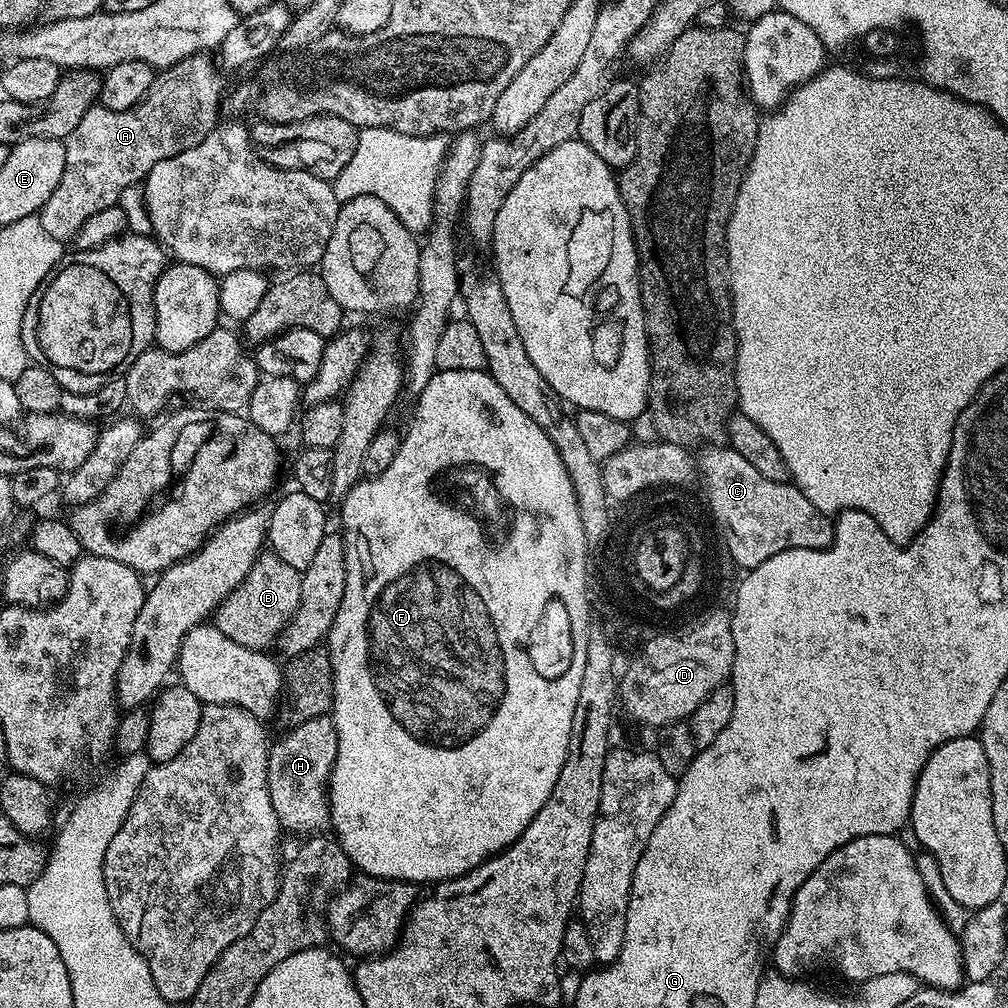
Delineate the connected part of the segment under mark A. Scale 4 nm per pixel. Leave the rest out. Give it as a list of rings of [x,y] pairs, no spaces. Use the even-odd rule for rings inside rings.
[[[207,55],[191,56],[172,68],[159,73],[148,96],[130,110],[115,112],[94,106],[86,110],[82,122],[74,126],[66,146],[66,170],[62,170],[62,182],[54,194],[40,207],[39,218],[46,234],[61,242],[71,241],[82,230],[83,223],[107,207],[119,205],[120,196],[126,189],[139,185],[145,176],[166,158],[182,150],[190,150],[213,132],[222,116],[222,97],[225,95],[224,80],[216,73],[217,65],[208,61]]]

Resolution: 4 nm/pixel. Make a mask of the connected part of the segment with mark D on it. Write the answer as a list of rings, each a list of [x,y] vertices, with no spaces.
[[[712,610],[707,619],[672,636],[663,636],[638,652],[632,668],[623,669],[618,680],[618,704],[632,720],[659,730],[665,724],[687,721],[706,694],[732,675],[734,662],[732,618],[726,611]]]

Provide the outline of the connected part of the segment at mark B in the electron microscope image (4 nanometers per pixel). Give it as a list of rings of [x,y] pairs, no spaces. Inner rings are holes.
[[[271,550],[261,551],[254,562],[250,574],[228,597],[216,607],[214,626],[234,638],[238,646],[246,646],[252,652],[262,652],[279,641],[280,632],[292,621],[292,616],[300,605],[302,594],[302,573],[294,566],[286,566]]]

